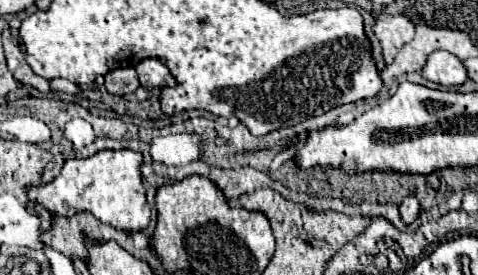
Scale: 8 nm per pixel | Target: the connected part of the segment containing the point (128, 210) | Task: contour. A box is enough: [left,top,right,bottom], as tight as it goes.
[27,150,151,232]

